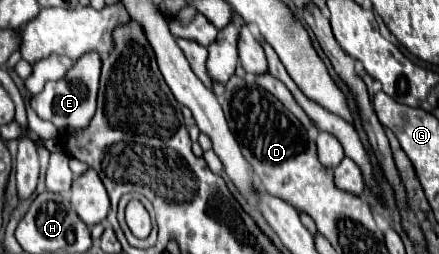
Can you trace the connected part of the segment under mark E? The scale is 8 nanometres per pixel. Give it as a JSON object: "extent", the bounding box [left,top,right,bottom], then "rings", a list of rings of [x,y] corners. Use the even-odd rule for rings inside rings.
{"extent":[31,53,101,129],"rings":[[[97,53],[83,55],[75,67],[69,71],[65,81],[49,81],[45,89],[31,99],[31,107],[41,119],[51,121],[55,127],[73,125],[77,129],[87,129],[91,123],[91,117],[97,109],[97,91],[99,91],[99,73],[101,73],[101,61]]]}

